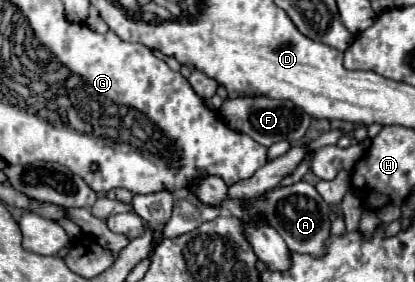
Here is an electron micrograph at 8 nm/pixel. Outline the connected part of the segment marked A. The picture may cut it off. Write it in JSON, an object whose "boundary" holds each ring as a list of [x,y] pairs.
{"boundary":[[[302,180],[286,188],[274,188],[268,192],[268,198],[264,202],[256,204],[254,210],[262,210],[266,214],[268,222],[280,232],[290,250],[312,256],[324,254],[324,244],[330,236],[330,206],[322,200],[312,184]]]}

